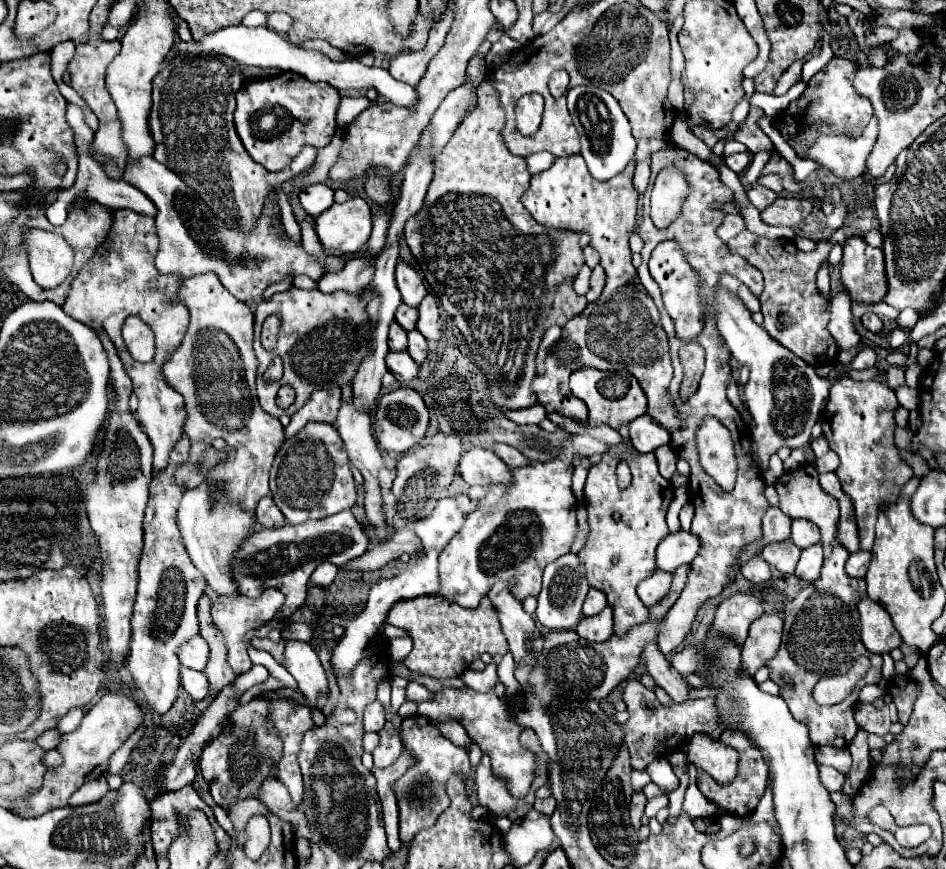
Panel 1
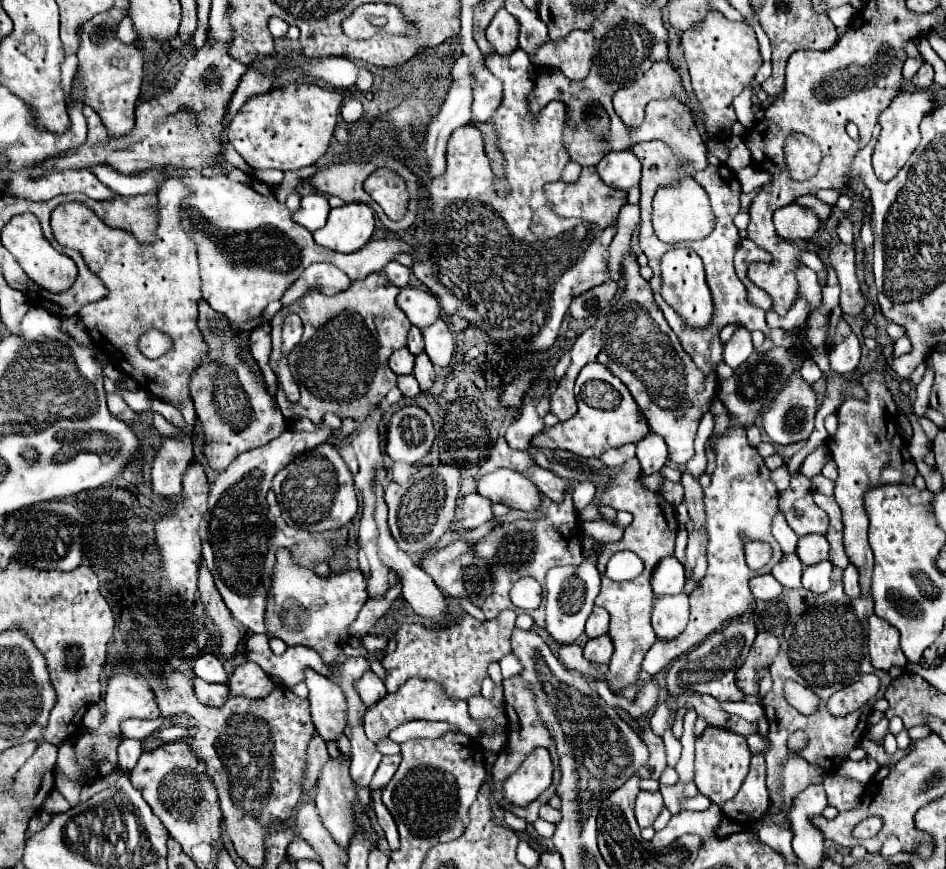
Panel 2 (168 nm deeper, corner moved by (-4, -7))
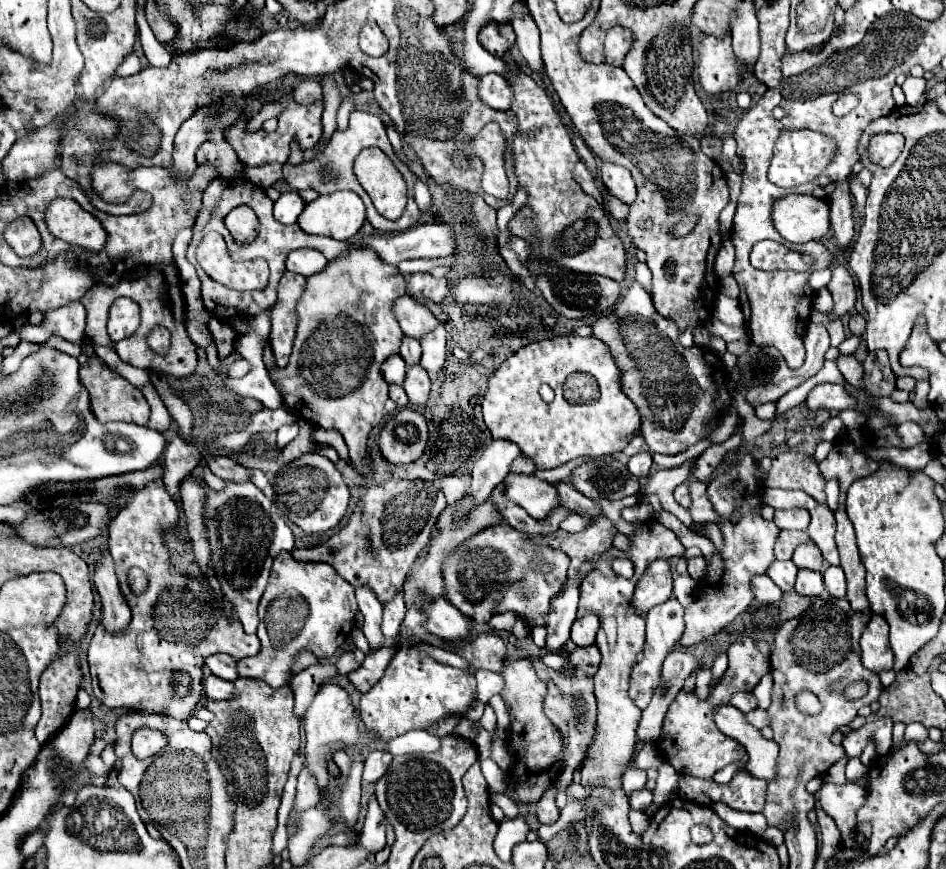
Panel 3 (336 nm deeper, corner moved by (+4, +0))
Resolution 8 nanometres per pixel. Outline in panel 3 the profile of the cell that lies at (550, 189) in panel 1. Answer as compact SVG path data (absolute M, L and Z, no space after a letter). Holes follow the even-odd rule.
M634 282L626 296L618 300L614 310L602 318L598 318L592 324L592 336L602 340L608 348L616 364L620 364L622 372L622 390L624 394L636 404L642 424L640 432L650 448L650 452L658 454L680 454L688 450L692 444L700 440L700 434L708 430L706 418L714 414L714 390L716 390L716 380L724 380L724 364L714 352L708 348L692 346L684 348L678 344L678 330L672 320L666 320L660 316L652 304L650 294L646 292L644 286Z

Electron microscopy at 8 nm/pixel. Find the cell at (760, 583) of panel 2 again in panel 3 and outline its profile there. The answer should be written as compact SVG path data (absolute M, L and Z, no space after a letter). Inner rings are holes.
M754 576L752 578L752 592L754 592L754 598L760 602L760 604L774 604L780 600L782 596L782 590L766 576Z

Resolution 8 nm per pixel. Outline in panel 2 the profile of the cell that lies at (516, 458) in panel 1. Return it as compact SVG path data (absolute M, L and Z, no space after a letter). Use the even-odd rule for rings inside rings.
M532 467L526 477L530 477L530 481L544 493L548 495L548 499L552 501L564 501L564 493L566 493L566 481L562 477L556 477L552 471L546 471L542 467Z

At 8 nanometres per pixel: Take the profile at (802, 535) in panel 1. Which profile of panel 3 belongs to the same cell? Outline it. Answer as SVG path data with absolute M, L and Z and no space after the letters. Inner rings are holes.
M812 540L800 544L796 550L794 550L794 564L798 568L804 568L804 570L816 570L816 572L822 572L822 554L820 550L814 546Z

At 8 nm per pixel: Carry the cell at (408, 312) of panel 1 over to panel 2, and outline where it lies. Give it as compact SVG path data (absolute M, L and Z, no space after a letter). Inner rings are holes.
M412 327L408 333L408 349L412 355L418 355L424 351L424 341L422 341L422 331L418 327Z

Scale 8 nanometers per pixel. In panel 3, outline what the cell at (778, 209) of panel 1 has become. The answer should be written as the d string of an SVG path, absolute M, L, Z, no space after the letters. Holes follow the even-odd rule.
M788 194L778 198L772 206L772 222L778 234L796 244L820 240L828 234L830 208L824 200L804 194Z

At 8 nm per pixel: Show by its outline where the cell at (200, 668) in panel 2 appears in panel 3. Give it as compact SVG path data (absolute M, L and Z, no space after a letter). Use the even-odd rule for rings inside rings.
M214 654L206 658L206 668L208 672L212 672L214 676L222 678L222 680L236 680L236 660L228 654Z

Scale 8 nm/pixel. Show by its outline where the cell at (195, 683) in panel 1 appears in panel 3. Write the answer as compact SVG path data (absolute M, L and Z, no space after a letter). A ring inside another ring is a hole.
M212 674L204 676L204 694L210 700L224 700L224 698L232 698L232 694L236 694L232 682L228 680L220 680Z

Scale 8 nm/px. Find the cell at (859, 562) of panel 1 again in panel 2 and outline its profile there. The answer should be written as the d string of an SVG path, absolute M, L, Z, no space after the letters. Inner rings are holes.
M848 565L842 573L842 585L844 585L844 593L848 597L860 597L860 583L858 583L858 571L856 567Z

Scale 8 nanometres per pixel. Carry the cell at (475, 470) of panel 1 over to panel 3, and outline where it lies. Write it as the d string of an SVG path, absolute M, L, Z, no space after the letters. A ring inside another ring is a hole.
M508 472L504 478L504 496L538 520L546 518L550 510L558 508L558 494L554 486L536 478L534 474Z

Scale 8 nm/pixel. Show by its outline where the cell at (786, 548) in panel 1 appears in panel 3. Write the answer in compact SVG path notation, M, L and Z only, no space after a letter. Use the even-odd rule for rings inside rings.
M776 560L776 562L768 568L766 574L768 574L784 592L788 592L788 590L794 588L796 572L798 572L798 568L796 568L796 564L794 564L792 560L786 560L786 562L778 562L778 560Z

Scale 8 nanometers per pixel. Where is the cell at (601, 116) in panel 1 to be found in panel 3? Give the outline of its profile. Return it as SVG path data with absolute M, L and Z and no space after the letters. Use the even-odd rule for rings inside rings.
M598 158L598 160L600 160L600 178L602 178L604 186L610 190L612 196L630 204L636 198L636 186L634 186L630 170L620 164L606 162L602 158Z

